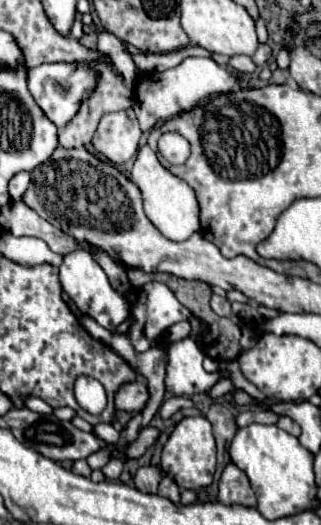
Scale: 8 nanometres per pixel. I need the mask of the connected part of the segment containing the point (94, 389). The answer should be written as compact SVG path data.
M81 375L75 381L73 393L75 393L75 399L77 399L79 407L85 409L87 413L99 415L105 409L107 395L105 395L105 389L101 387L101 383L97 383L95 379L89 379L87 375Z

